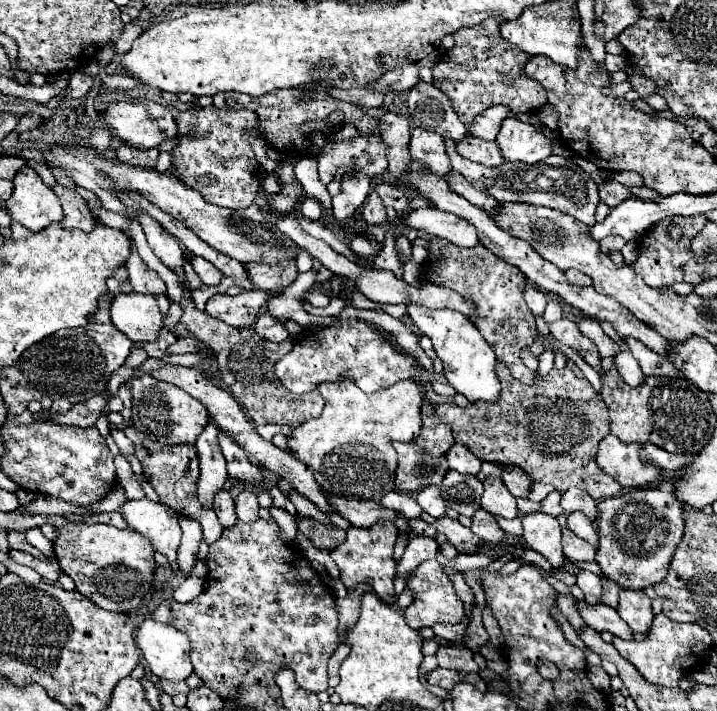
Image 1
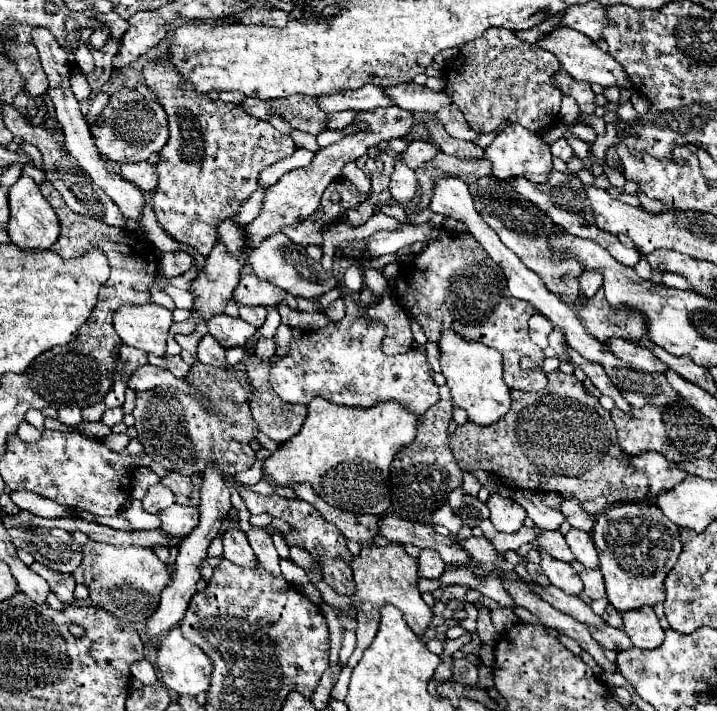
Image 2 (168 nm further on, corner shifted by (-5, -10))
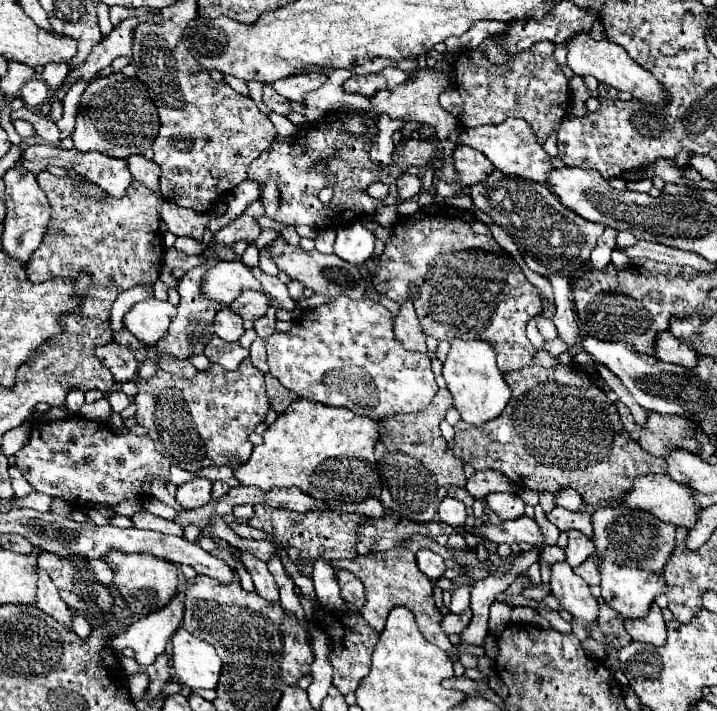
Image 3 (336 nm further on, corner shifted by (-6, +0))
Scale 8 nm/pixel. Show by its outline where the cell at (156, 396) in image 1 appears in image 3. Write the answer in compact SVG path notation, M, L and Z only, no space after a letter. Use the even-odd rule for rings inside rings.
M244 359L236 371L226 371L220 365L212 365L206 371L198 371L192 379L178 377L158 369L154 377L150 377L148 381L138 379L136 385L136 421L148 429L148 437L154 441L156 449L164 457L168 457L176 467L186 471L198 471L210 465L228 465L230 469L236 469L238 465L246 463L254 447L248 437L254 431L254 427L266 419L266 413L270 409L264 375L250 363L250 359Z

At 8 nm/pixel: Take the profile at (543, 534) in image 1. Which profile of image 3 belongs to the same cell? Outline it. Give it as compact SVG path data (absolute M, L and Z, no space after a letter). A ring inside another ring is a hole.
M554 563L550 589L552 595L556 595L556 599L562 603L562 607L576 619L572 625L572 633L580 641L586 641L586 623L596 621L598 617L598 603L596 597L590 593L588 583L582 581L582 577L578 577L568 563Z

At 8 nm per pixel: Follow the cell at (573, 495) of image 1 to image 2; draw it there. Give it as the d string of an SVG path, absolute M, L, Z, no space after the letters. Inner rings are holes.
M565 499L561 503L561 513L565 515L565 519L569 521L569 525L573 529L581 529L581 531L587 531L587 533L593 529L593 517L589 517L583 511L583 507L577 499Z

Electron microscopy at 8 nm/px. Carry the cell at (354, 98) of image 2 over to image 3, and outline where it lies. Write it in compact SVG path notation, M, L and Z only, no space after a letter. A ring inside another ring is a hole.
M300 73L300 75L288 77L286 81L274 81L270 85L290 101L304 101L310 91L320 89L326 81L328 81L326 73Z

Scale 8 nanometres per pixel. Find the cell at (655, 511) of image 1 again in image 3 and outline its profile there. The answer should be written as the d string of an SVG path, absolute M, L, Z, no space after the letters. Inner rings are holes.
M624 503L596 509L592 513L592 525L596 555L600 557L602 599L622 617L644 617L654 599L666 593L662 569L674 551L676 527L660 521L652 513L628 509Z

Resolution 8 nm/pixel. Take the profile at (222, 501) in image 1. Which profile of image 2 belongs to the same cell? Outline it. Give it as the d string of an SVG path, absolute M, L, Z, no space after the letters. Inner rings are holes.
M231 525L227 533L223 533L221 539L223 539L223 557L225 559L229 559L231 563L239 567L249 567L249 569L259 567L257 557L253 555L253 549L249 547L245 533L241 533L237 525Z

